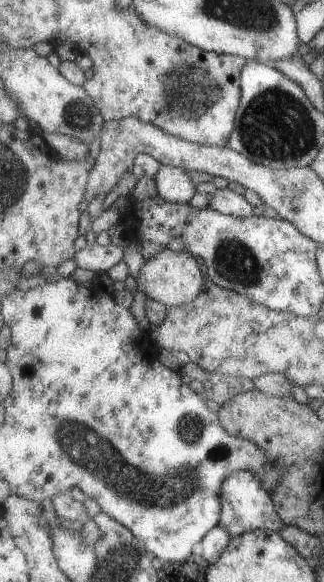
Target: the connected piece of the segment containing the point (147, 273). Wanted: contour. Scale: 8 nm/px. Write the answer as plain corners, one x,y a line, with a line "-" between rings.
164,247
141,266
137,277
138,289
148,298
163,303
169,309
195,302
205,284
205,277
200,267
201,261
189,251
171,252

